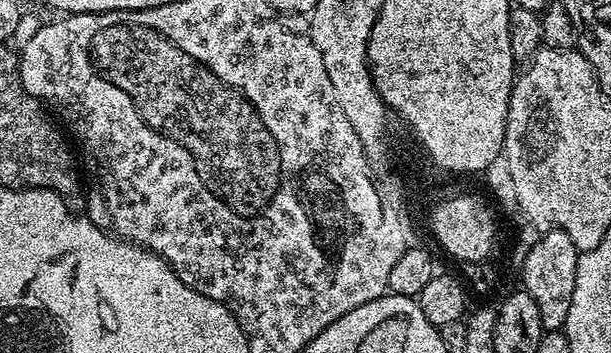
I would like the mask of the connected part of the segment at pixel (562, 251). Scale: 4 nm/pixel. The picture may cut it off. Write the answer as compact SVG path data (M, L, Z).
M549 229L535 241L534 247L519 270L520 286L539 305L541 326L545 331L559 331L564 328L567 313L571 313L571 293L575 293L575 269L579 252L575 241L567 233Z

